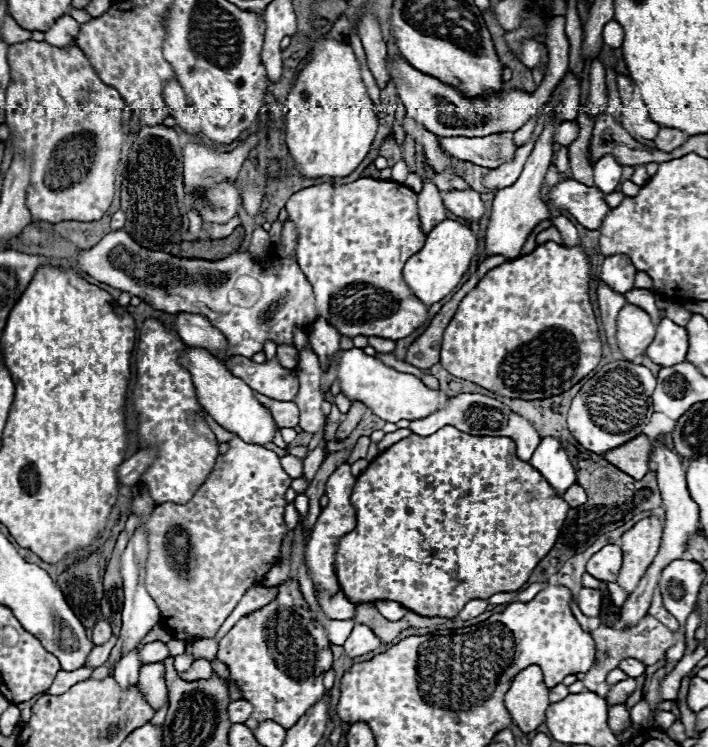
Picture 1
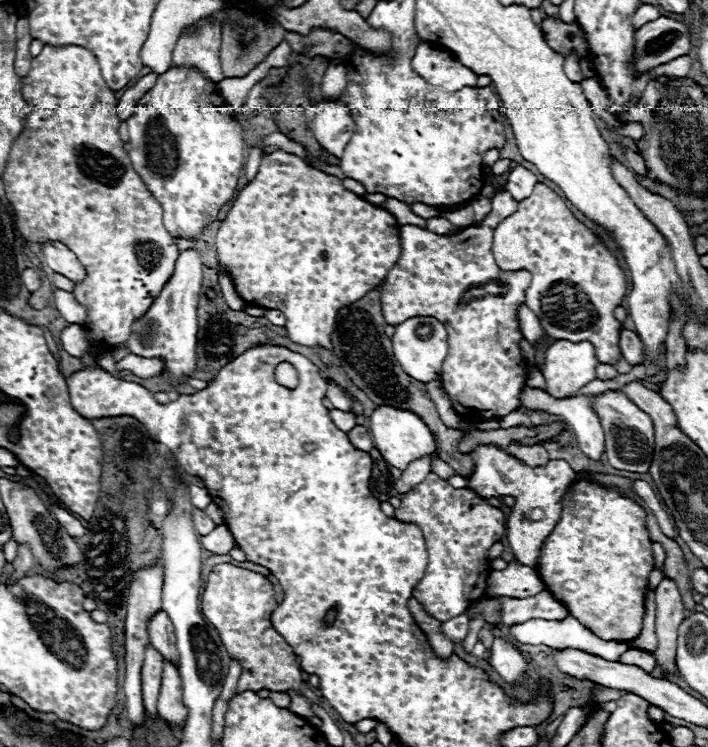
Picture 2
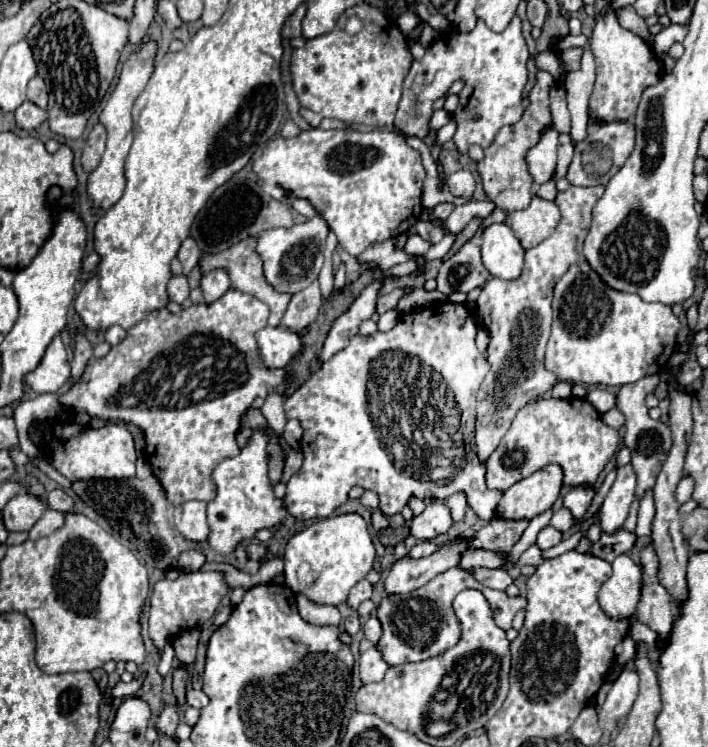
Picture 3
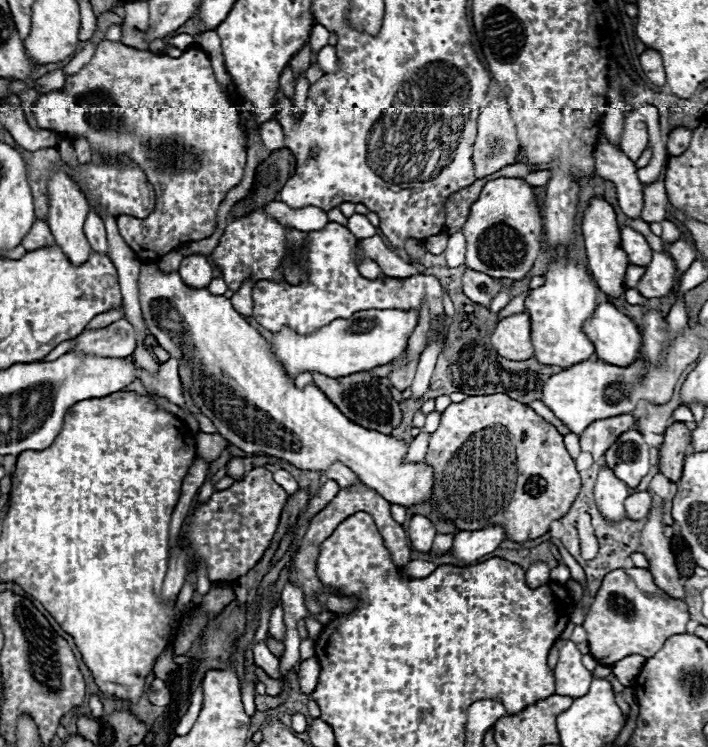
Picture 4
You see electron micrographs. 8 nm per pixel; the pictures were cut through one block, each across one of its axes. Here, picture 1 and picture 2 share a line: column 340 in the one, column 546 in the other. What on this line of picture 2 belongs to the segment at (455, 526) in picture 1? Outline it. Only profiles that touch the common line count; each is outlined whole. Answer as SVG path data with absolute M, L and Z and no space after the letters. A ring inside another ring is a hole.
M574 482L560 500L562 514L538 556L538 576L564 608L602 640L638 638L648 574L654 570L646 512L620 488Z

